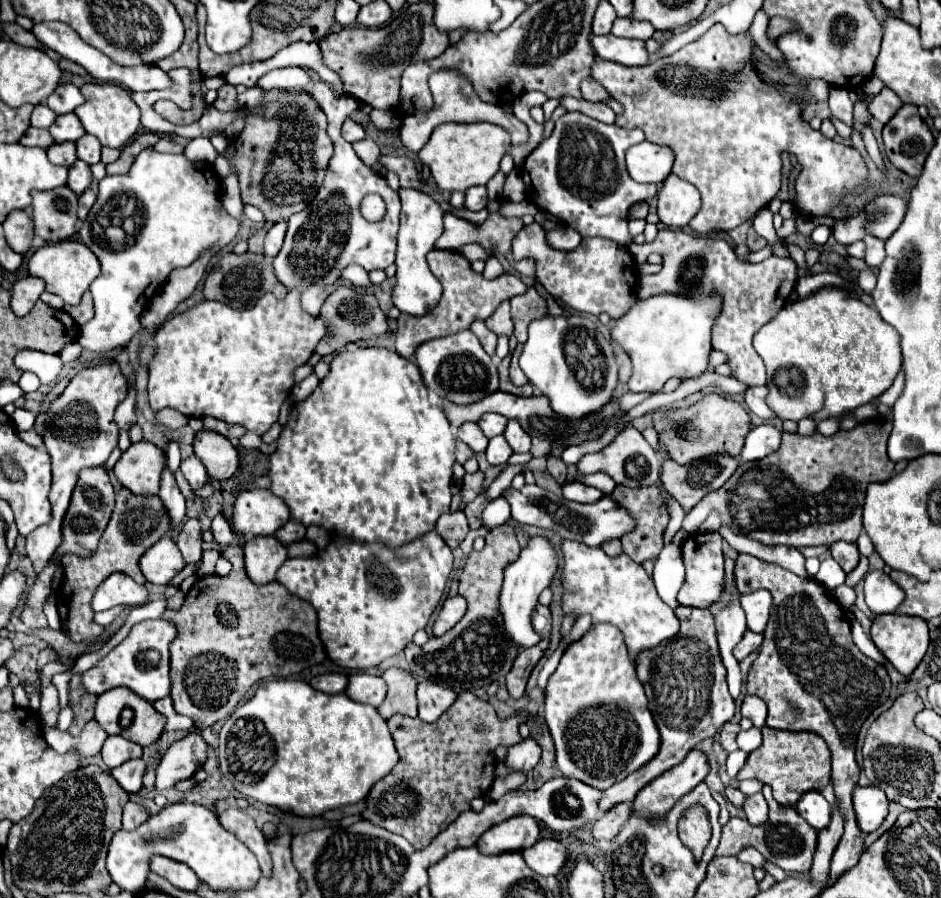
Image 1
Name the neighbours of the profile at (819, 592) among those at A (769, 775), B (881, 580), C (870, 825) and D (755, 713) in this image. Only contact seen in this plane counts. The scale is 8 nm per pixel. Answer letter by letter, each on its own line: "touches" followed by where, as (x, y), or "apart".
A: touches (812, 732)
B: apart
C: touches (853, 812)
D: touches (764, 702)

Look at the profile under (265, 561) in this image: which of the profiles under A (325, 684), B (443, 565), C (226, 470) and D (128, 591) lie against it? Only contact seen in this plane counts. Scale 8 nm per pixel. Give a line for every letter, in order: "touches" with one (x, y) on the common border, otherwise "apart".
A: apart
B: touches (278, 568)
C: apart
D: apart

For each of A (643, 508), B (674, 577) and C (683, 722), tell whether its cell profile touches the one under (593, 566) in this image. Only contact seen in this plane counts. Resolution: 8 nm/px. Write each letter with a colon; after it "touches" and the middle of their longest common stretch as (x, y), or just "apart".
A: touches (632, 558)
B: touches (660, 596)
C: touches (664, 641)

